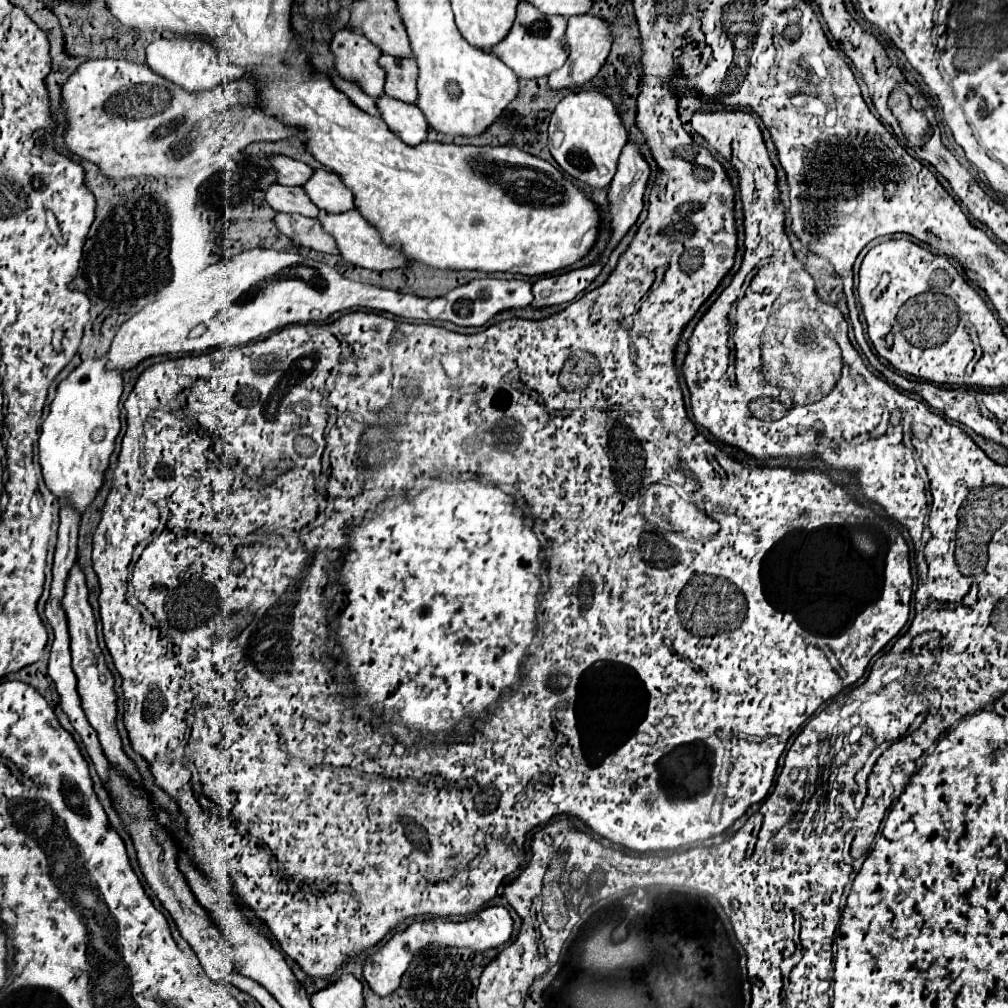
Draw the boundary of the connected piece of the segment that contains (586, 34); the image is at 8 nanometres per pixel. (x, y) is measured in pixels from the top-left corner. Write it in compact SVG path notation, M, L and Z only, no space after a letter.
M596 15L572 17L572 19L568 19L566 41L570 47L570 55L560 69L556 69L548 75L548 83L552 89L576 89L576 87L584 85L586 81L590 81L600 71L600 67L604 65L604 61L610 53L610 47L612 47L612 27L606 19L596 17Z

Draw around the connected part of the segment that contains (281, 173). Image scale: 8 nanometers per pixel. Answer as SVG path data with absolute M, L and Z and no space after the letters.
M270 157L272 159L272 167L278 173L278 183L280 185L290 185L290 187L304 187L304 183L312 177L314 169L308 167L302 161L290 159L290 157Z

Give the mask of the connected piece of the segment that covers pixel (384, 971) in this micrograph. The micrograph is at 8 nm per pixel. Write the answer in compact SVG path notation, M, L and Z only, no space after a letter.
M492 905L482 909L480 913L476 913L474 917L466 919L466 921L446 921L442 917L434 917L434 919L426 919L426 921L414 921L410 923L404 931L394 933L392 939L382 945L380 949L376 949L374 953L370 953L364 961L364 979L368 981L370 989L384 997L390 995L398 983L400 983L400 975L404 975L404 971L408 969L412 955L416 951L420 951L422 947L426 947L428 943L440 943L440 945L452 945L452 947L466 947L472 951L486 951L486 949L494 949L500 947L504 943L508 943L512 933L512 919L510 913L504 907Z

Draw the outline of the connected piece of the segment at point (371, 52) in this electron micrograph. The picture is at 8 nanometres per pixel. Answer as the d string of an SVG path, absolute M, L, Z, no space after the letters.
M350 29L336 31L332 37L332 53L336 55L336 69L340 69L340 75L360 83L374 99L384 93L386 71L378 63L382 51L364 35Z

